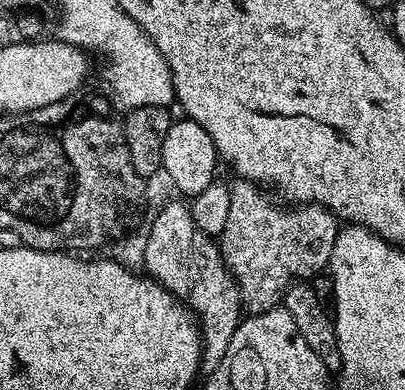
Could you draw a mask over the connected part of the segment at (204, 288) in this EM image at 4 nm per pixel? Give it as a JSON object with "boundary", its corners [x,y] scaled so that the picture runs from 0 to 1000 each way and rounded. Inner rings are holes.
{"boundary":[[[415,515],[388,541],[356,618],[353,697],[457,774],[479,805],[494,838],[499,936],[521,951],[543,936],[598,821],[593,749],[543,654],[541,626],[494,590],[489,572],[479,572],[472,533],[444,515]]]}

